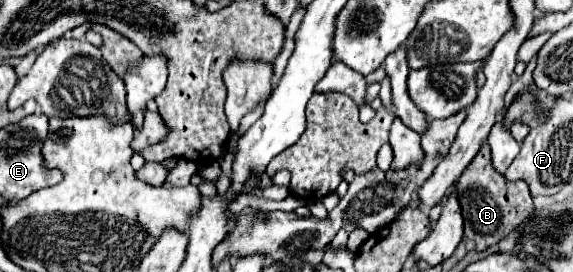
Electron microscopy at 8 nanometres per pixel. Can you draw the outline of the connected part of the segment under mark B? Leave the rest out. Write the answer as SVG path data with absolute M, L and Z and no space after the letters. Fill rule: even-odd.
M484 143L482 151L466 167L456 183L456 191L462 203L464 215L464 235L476 243L476 251L486 251L490 245L500 243L510 231L526 223L534 213L534 203L530 189L522 181L506 181L504 175L494 171L490 163L490 147Z

